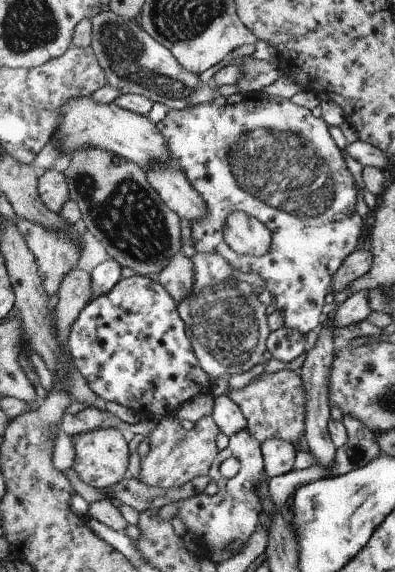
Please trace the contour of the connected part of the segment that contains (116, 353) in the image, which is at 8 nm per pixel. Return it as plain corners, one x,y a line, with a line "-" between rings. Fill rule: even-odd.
144,275
119,280
104,296
91,300
70,328
68,348
74,364
90,390
104,402
117,402
142,417
152,420
156,414
168,417
186,402
202,393
210,393
212,380
202,370
186,336
185,324
178,314
178,303
158,282

